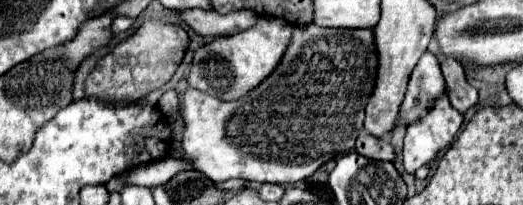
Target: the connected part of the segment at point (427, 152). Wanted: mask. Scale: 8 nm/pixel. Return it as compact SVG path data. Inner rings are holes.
M447 92L431 104L431 112L419 120L419 124L411 124L407 128L405 146L403 146L403 166L405 172L413 174L421 166L429 164L437 154L449 146L459 132L463 116L451 108L447 100Z

